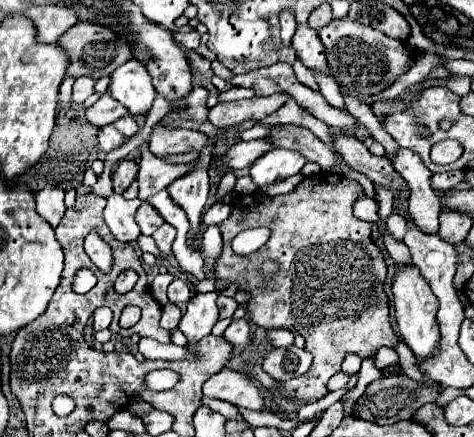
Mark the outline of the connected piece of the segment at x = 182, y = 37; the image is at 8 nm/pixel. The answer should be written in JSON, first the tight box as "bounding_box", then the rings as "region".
{"bounding_box":[174,30,200,50],"region":[[[192,30],[192,32],[188,32],[188,34],[174,32],[174,38],[176,38],[178,44],[182,44],[182,46],[186,46],[186,48],[192,48],[192,50],[196,50],[196,48],[200,46],[200,34],[198,34],[196,30]]]}

